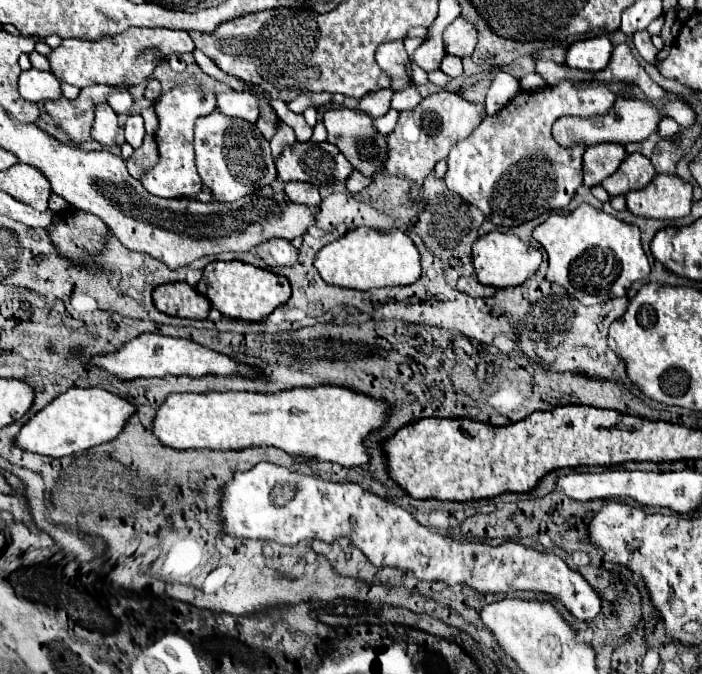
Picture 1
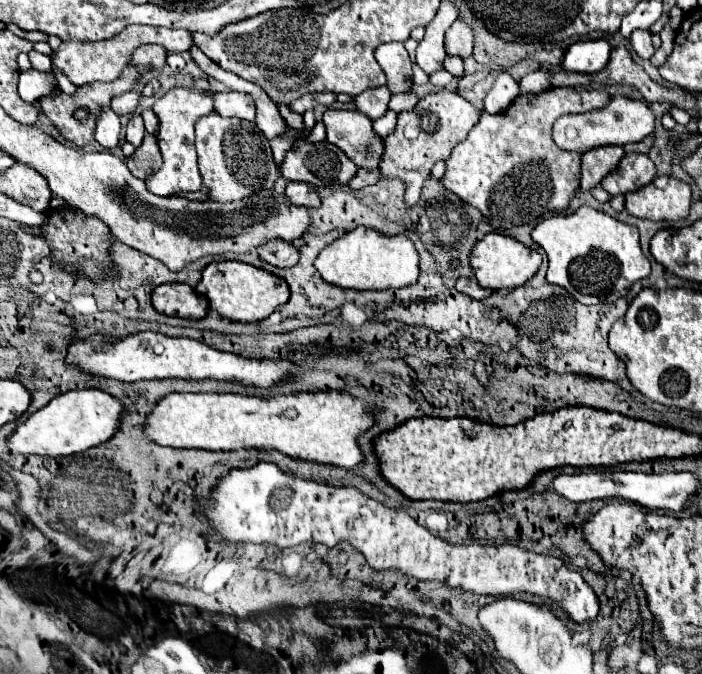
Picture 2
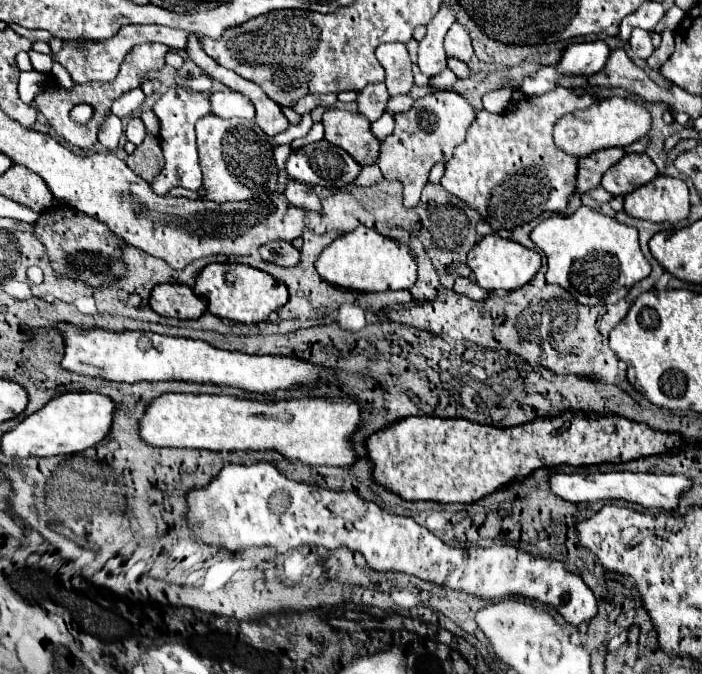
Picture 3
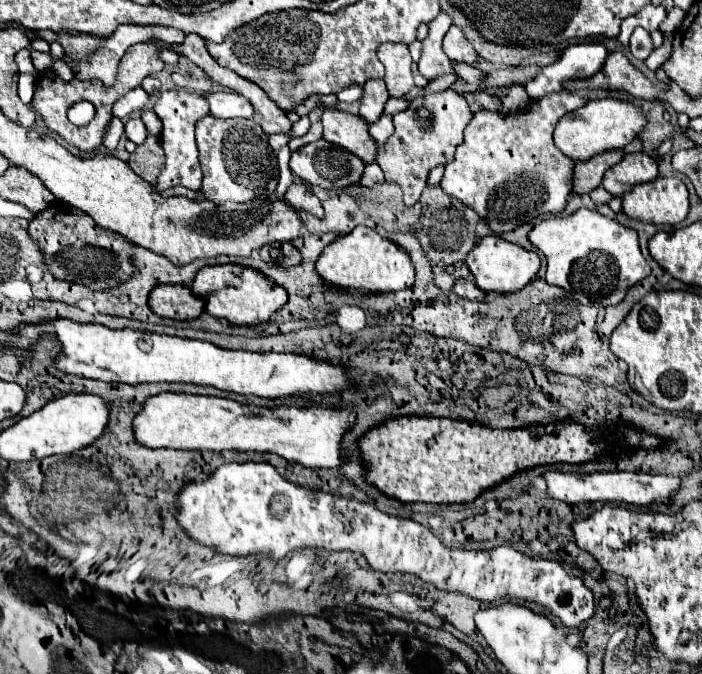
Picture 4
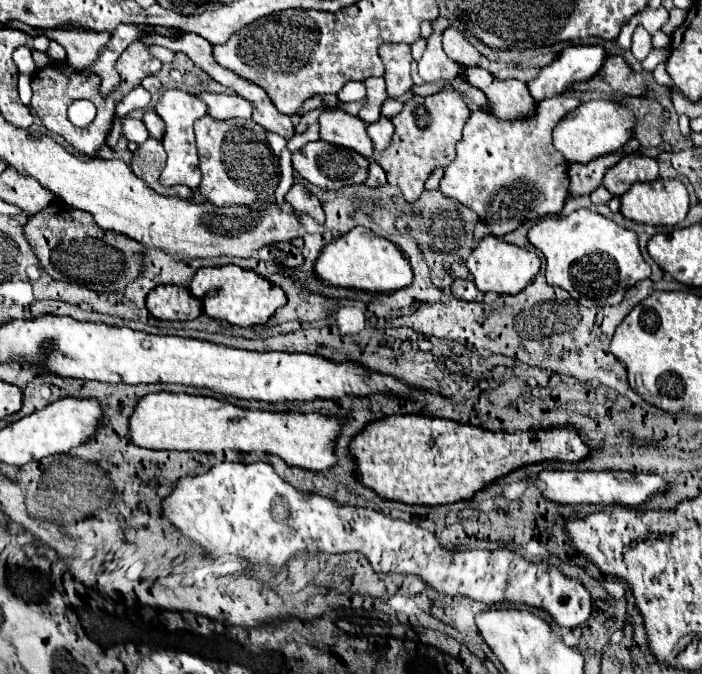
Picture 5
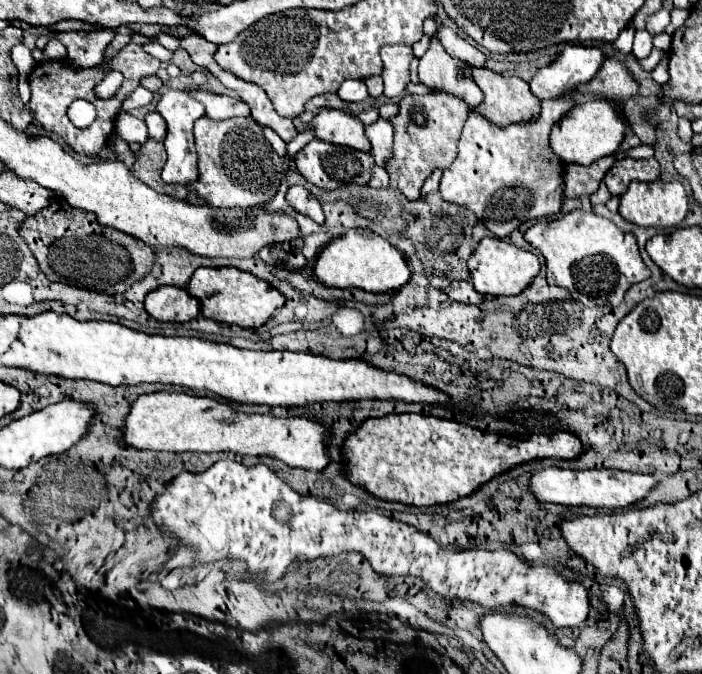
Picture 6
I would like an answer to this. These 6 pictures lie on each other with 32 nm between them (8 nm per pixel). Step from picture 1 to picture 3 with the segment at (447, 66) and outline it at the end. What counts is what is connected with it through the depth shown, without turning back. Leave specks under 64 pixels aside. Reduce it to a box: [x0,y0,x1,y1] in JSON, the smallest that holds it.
[448,58,470,78]

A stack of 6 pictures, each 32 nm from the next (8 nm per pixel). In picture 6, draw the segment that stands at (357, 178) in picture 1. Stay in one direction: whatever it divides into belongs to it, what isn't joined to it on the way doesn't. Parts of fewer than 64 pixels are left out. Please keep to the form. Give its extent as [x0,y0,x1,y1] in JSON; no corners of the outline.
[368,166,390,188]

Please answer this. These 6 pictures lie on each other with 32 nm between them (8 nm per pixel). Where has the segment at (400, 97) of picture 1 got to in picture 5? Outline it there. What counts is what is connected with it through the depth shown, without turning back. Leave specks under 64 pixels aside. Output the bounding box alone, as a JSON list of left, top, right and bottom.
[382,98,402,118]

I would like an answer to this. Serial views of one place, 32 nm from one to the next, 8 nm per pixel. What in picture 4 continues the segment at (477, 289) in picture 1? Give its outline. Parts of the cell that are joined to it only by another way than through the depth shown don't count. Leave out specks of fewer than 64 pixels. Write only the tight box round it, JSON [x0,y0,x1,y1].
[452,280,484,300]

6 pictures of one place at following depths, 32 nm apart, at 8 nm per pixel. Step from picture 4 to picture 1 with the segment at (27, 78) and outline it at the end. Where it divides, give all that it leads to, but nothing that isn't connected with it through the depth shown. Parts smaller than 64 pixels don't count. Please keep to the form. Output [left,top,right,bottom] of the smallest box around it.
[18,70,62,102]

